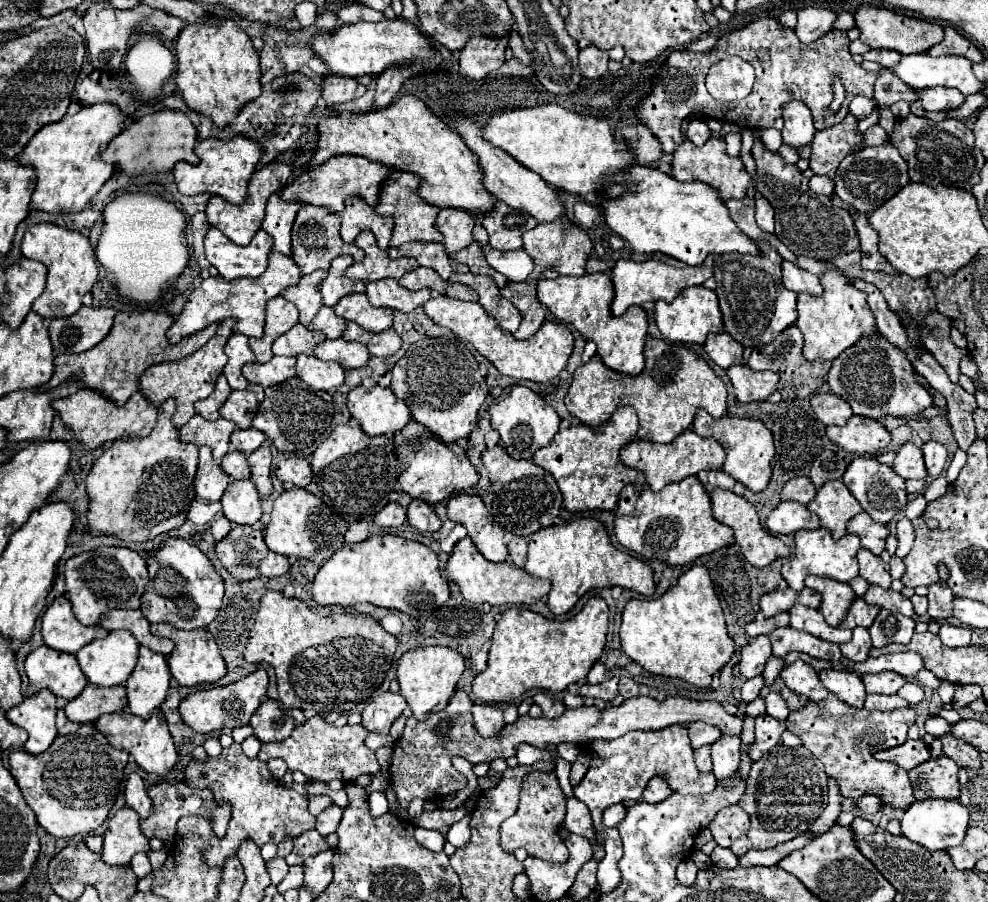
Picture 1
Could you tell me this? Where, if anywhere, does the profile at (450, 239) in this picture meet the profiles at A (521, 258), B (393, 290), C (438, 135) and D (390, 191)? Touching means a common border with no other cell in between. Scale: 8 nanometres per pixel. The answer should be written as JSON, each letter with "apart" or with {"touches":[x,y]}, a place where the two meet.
{"A":{"touches":[472,232]},"B":"apart","C":{"touches":[462,209]},"D":{"touches":[436,228]}}

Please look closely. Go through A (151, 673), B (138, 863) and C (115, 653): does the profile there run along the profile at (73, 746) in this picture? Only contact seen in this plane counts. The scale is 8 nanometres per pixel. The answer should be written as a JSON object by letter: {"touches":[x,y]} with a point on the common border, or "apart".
{"A":"apart","B":"apart","C":"apart"}

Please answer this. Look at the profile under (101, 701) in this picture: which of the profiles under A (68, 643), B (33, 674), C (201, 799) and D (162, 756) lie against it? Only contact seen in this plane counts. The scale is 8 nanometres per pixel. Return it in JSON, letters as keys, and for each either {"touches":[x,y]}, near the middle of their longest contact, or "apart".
{"A":"apart","B":{"touches":[78,694]},"C":"apart","D":{"touches":[109,713]}}

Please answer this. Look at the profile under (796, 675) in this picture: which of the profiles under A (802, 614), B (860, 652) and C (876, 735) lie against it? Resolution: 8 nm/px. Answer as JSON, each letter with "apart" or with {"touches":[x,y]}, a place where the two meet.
{"A":"apart","B":"apart","C":{"touches":[820,700]}}

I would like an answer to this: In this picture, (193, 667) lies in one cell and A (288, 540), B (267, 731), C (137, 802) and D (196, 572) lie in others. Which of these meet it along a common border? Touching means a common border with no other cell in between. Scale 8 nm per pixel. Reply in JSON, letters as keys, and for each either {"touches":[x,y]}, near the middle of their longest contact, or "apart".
{"A":"apart","B":"apart","C":"apart","D":{"touches":[178,627]}}

